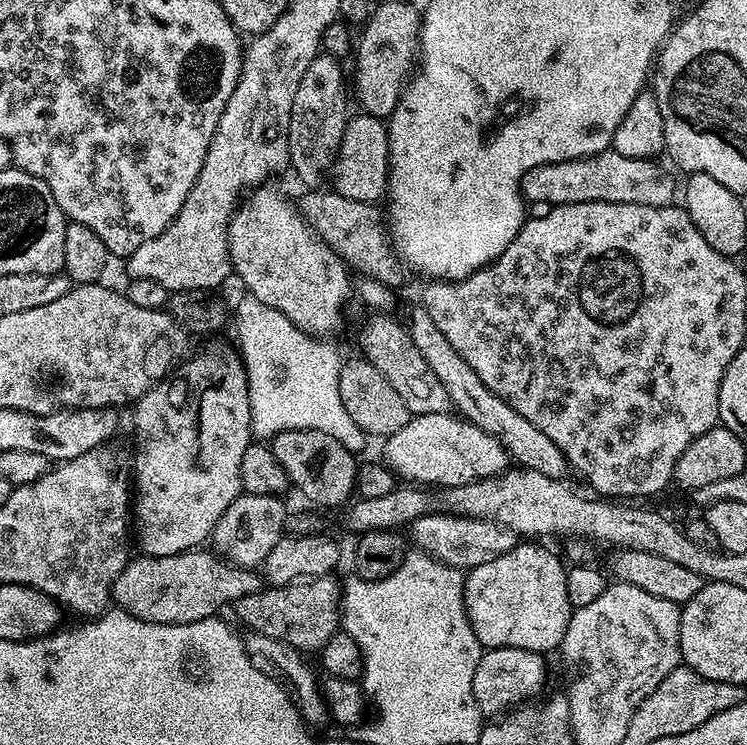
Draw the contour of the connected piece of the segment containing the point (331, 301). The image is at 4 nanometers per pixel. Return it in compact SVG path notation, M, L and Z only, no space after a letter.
M257 186L247 193L248 197L244 201L239 201L238 207L233 211L232 221L228 223L228 249L230 250L230 258L232 260L232 271L245 284L247 291L254 298L258 298L258 302L266 302L266 306L274 306L274 310L278 310L282 314L286 314L286 318L290 318L290 322L294 322L296 326L304 332L310 333L312 336L321 338L331 337L331 332L336 332L343 326L344 320L340 317L340 311L344 308L344 303L354 296L354 280L350 275L349 269L338 254L334 254L334 250L330 250L330 246L326 246L326 242L320 237L313 228L306 223L304 216L295 203L292 204L279 192L276 188L268 188L269 186Z

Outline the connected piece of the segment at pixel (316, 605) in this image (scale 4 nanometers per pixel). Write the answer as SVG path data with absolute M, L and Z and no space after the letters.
M313 576L303 580L297 580L290 584L281 584L279 586L264 586L259 592L246 594L242 599L235 601L236 616L245 624L251 633L266 638L281 640L290 645L291 648L300 649L301 653L315 653L324 647L324 643L330 639L333 634L341 627L340 622L340 594L342 591L341 581L327 576Z

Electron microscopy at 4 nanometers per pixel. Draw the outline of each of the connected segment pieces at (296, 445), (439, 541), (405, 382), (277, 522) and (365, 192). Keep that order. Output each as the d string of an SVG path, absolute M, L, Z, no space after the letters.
M313 428L282 431L271 439L270 447L279 465L286 470L289 483L314 503L311 505L320 508L342 506L351 499L355 491L358 462L355 455L330 434Z
M433 511L427 516L419 516L417 520L412 521L410 531L412 531L413 541L411 540L411 543L419 551L430 553L442 563L449 564L451 568L471 570L482 566L482 562L494 562L494 558L506 554L518 543L517 533L504 524L439 511Z
M372 314L361 326L360 348L364 351L361 352L363 359L369 360L385 376L386 382L390 382L390 386L398 390L402 402L406 402L412 416L449 411L450 401L446 386L442 386L434 370L426 366L426 358L418 354L418 346L414 346L407 327L401 321L399 324L394 317L392 314Z
M237 496L226 514L218 518L218 526L210 537L211 547L239 568L255 569L263 565L266 554L274 550L274 542L278 542L286 532L286 512L284 516L282 501L280 496Z
M367 114L354 115L347 121L344 133L341 136L341 142L336 150L335 163L330 173L331 187L342 198L354 198L354 202L366 202L367 204L376 204L385 199L388 190L388 126L379 116L370 116Z

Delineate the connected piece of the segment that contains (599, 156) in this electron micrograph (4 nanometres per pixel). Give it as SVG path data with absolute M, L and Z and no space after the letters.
M611 150L597 152L594 156L583 156L566 162L550 162L526 170L520 180L520 194L529 205L577 204L578 202L614 202L634 206L658 206L667 208L677 199L678 184L675 184L656 160L626 158Z

